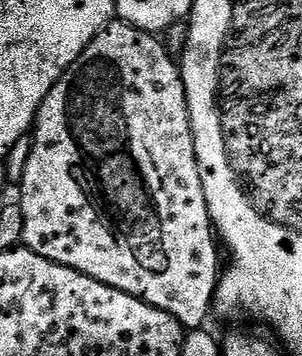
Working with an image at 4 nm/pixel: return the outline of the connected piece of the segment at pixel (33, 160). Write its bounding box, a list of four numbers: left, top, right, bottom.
[18,21,222,329]

